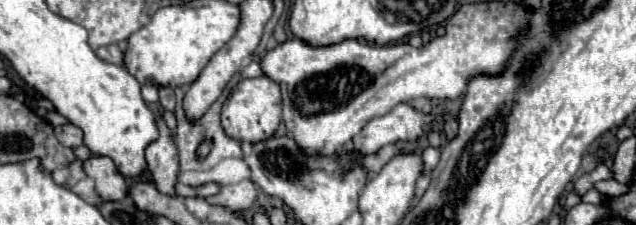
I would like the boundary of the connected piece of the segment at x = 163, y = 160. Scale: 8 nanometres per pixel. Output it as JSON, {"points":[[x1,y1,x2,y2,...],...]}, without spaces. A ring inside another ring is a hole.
{"points":[[158,119,158,129,160,129,160,137,148,145,146,149,146,163,148,169,152,173,152,179,158,187,158,191,166,193,166,195,176,195,174,185,178,179,178,149,174,145,172,133,166,127,164,119]]}

